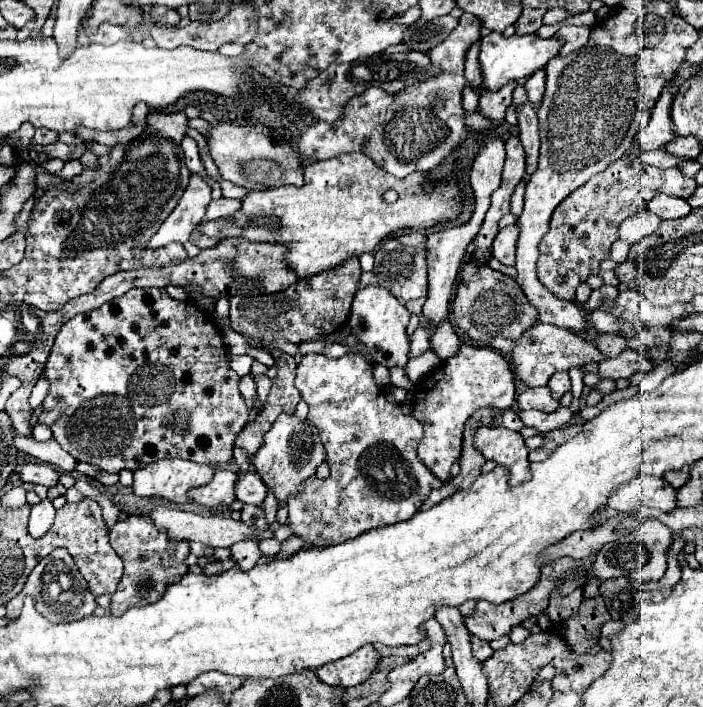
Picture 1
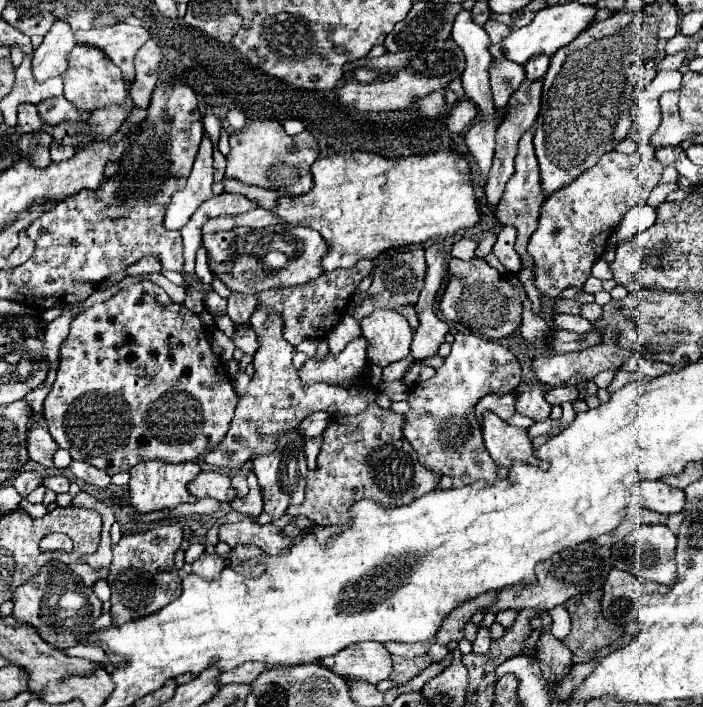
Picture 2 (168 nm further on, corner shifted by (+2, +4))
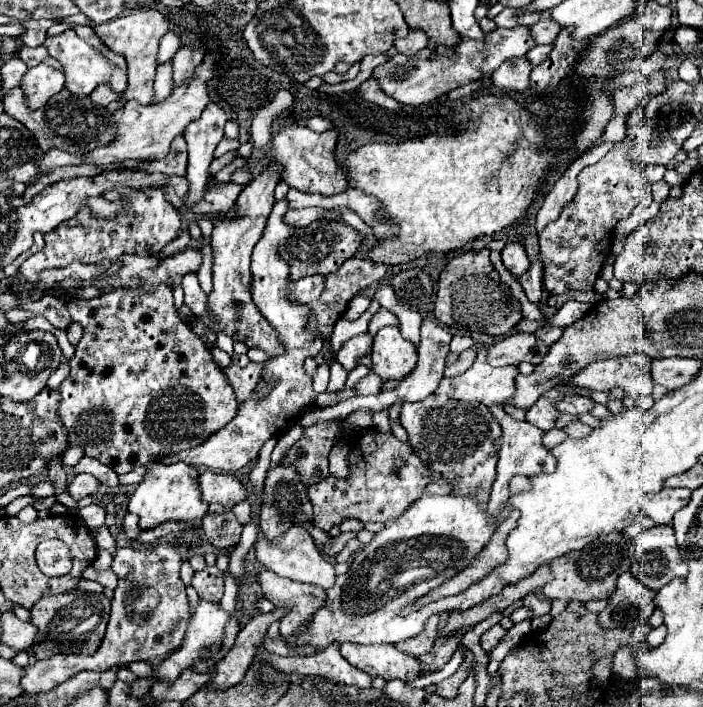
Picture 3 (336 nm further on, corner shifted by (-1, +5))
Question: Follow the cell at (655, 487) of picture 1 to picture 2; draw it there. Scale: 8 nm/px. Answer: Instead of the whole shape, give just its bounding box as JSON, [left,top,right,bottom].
[640,481,686,513]

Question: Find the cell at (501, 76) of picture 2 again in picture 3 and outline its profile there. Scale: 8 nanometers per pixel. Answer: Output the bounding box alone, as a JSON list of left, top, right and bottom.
[491,58,531,92]

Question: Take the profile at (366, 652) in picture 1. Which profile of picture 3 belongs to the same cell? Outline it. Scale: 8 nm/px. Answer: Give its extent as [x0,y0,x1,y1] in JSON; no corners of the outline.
[341,644,423,680]

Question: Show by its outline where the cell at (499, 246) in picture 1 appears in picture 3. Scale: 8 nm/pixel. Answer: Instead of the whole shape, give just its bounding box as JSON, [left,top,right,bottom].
[501,242,529,276]

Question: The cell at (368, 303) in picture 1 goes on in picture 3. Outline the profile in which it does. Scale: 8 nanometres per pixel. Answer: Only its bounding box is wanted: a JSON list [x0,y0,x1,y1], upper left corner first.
[373,326,417,380]

